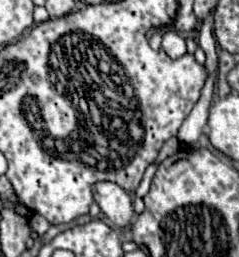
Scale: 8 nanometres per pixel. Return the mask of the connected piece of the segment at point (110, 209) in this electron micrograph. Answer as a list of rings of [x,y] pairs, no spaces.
[[[97,182],[93,186],[93,200],[99,204],[101,212],[117,226],[123,228],[131,224],[133,204],[129,194],[115,182]]]

